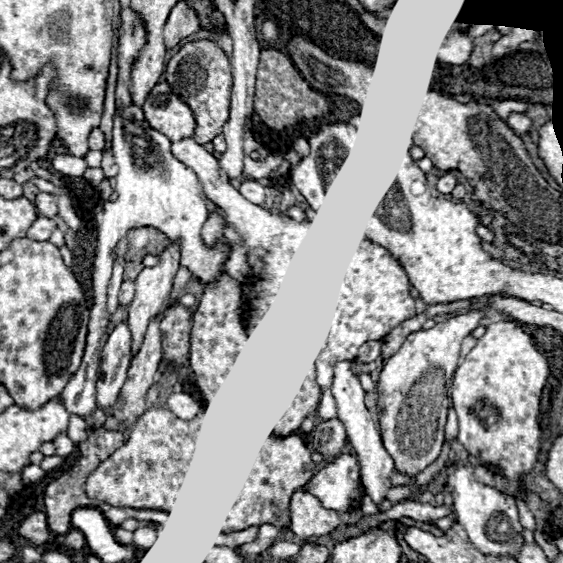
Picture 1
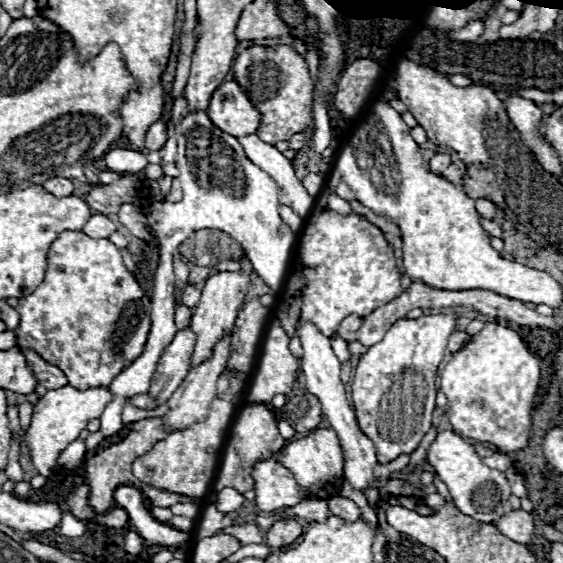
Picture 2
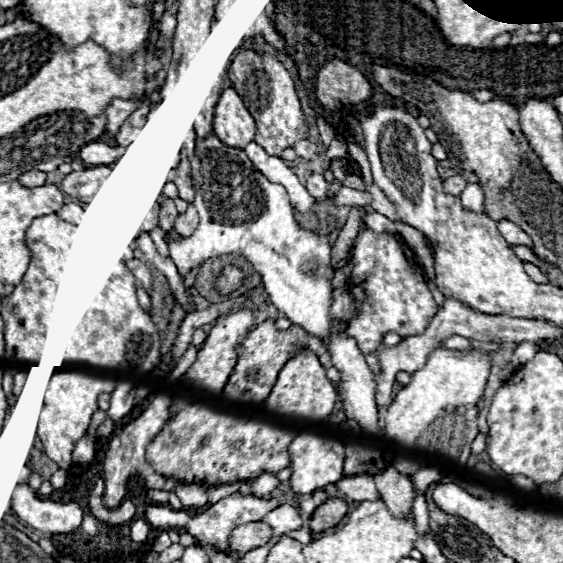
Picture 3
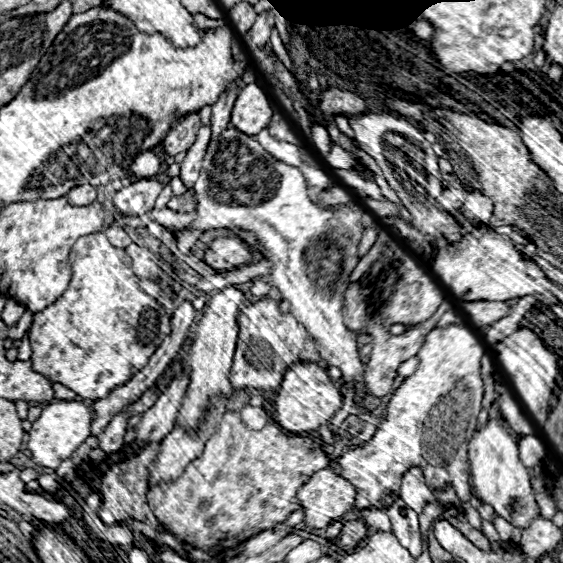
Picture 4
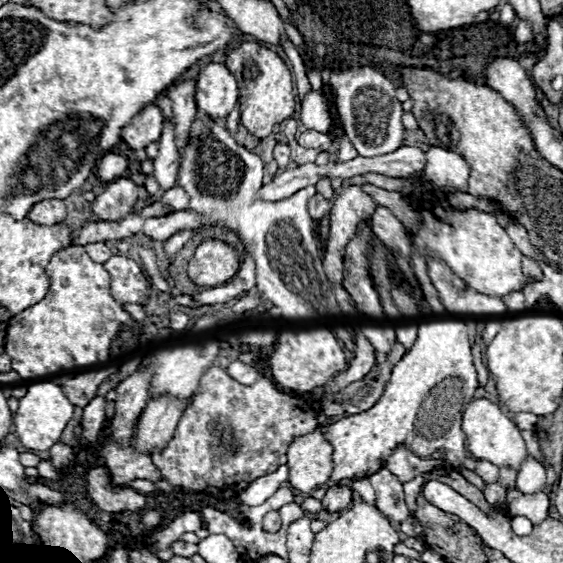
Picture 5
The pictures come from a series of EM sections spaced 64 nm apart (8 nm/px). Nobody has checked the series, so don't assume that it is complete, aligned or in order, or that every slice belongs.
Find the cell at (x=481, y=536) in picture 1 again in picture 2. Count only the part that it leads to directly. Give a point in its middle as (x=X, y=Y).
(x=482, y=493)

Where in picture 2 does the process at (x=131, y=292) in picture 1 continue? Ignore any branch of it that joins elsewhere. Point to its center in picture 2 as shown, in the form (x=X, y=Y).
(x=191, y=296)

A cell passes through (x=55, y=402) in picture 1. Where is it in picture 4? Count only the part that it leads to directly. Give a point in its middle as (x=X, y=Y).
(x=64, y=426)

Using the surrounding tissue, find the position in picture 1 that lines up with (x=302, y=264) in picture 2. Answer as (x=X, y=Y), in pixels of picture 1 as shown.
(x=266, y=275)

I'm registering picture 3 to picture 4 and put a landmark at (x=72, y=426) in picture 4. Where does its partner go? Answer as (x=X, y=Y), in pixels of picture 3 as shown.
(x=75, y=402)

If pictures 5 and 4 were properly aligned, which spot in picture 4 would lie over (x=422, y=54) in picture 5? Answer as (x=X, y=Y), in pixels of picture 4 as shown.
(x=443, y=97)

